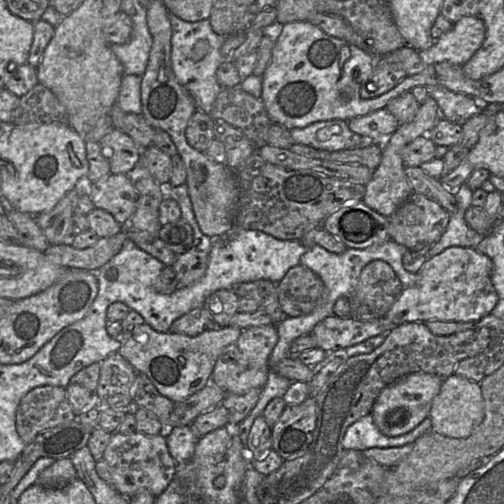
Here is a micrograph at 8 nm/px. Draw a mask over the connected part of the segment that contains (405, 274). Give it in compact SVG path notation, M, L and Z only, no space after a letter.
M390 239L380 245L357 250L356 257L366 265L374 260L389 263L401 280L403 288L413 286L419 281L419 274L408 272L404 266L404 256L408 250L404 245Z

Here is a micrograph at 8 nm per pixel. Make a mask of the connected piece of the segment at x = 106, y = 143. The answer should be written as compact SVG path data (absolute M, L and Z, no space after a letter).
M112 128L99 140L99 144L111 173L128 174L139 162L141 149L129 135L118 129Z

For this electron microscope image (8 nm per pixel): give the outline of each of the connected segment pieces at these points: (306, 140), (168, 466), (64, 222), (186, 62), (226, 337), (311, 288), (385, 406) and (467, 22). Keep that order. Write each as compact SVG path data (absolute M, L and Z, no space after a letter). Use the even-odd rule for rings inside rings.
M339 119L295 128L290 130L290 133L295 143L330 152L354 149L367 143L367 139L350 130L348 121Z
M162 425L161 435L146 435L137 431L127 435L119 431L111 434L111 439L100 461L106 462L111 477L111 486L118 494L126 496L133 495L136 491L149 491L156 499L156 496L162 494L167 489L176 471L176 462L170 455L166 444L167 432L165 430L167 429L169 427Z
M72 189L49 211L34 216L35 222L52 246L69 246L74 236L71 233L73 208L77 204L79 193Z
M173 13L169 14L172 35L172 69L180 85L182 85L194 98L196 110L211 114L213 104L219 95L222 86L219 84L216 71L226 60L221 54L221 47L225 37L216 34L208 19L197 22L187 22ZM199 41L206 41L209 46L207 54L198 61L193 60L195 45Z
M131 310L120 323L122 332L118 352L138 374L146 377L162 396L174 404L185 401L211 382L218 356L226 346L237 341L242 331L238 326L228 326L202 332L196 337L170 330L162 333L155 331L145 322L142 315L134 310Z
M301 263L290 268L277 284L282 311L291 317L310 313L325 291L322 279Z
M415 372L386 386L371 410L377 427L387 436L396 437L411 432L425 419L430 418L434 400L441 391L443 379L435 374Z
M464 16L456 21L448 31L442 33L430 48L419 51L420 58L425 64L447 61L462 66L481 47L485 34L485 24L480 16Z

